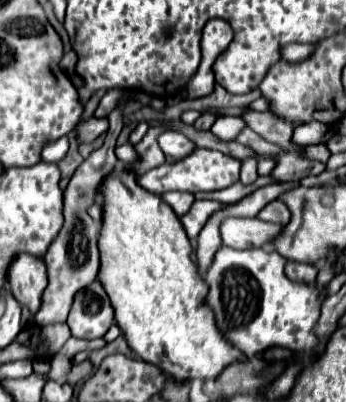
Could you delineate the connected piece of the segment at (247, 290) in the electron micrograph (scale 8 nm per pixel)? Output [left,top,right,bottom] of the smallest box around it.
[205,247,323,357]

